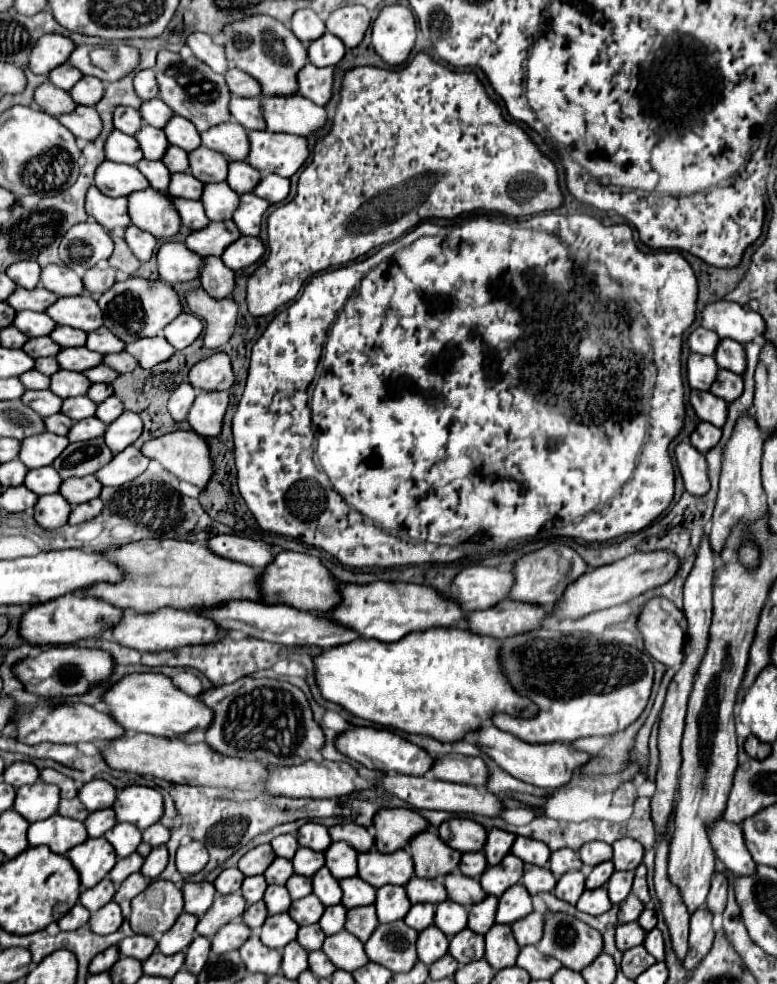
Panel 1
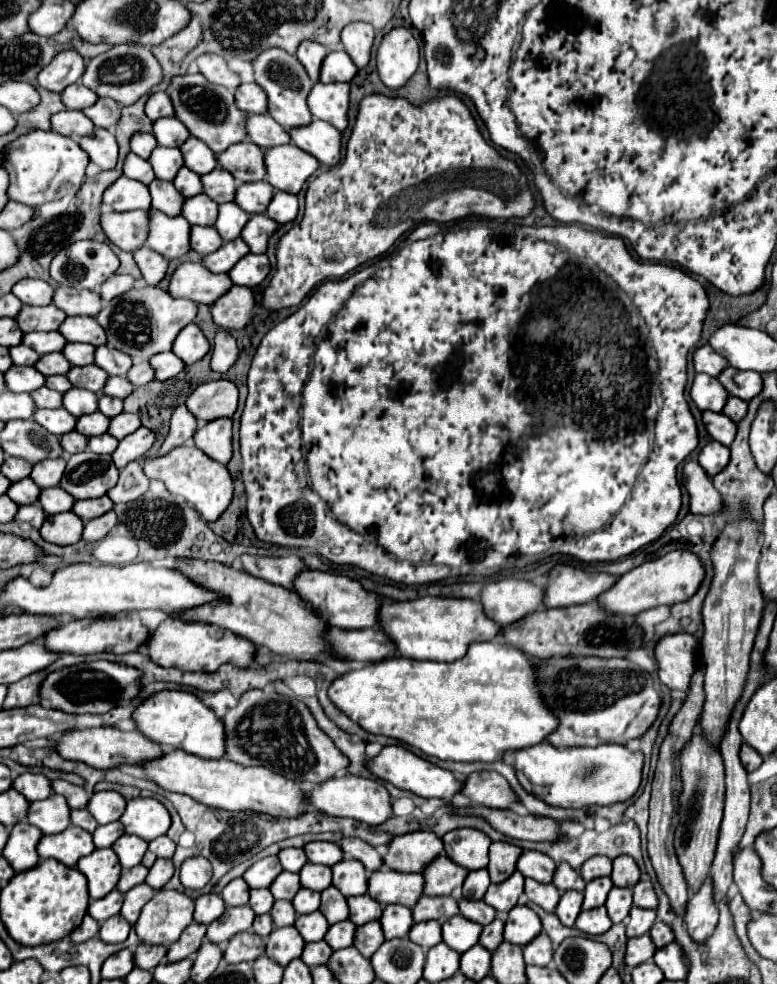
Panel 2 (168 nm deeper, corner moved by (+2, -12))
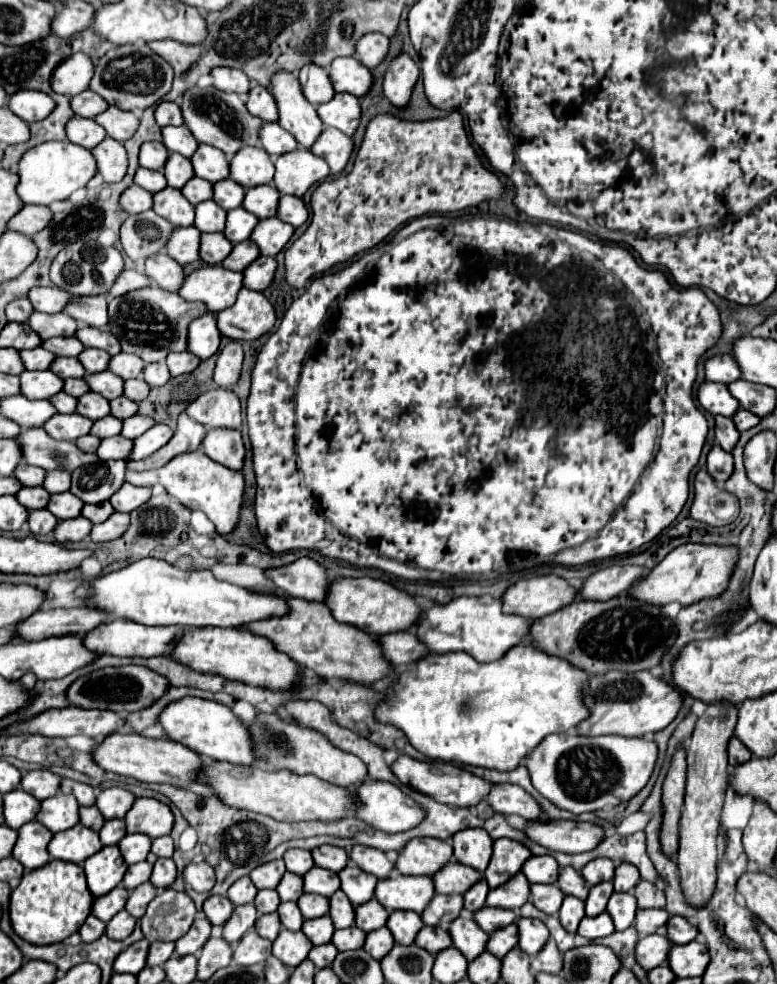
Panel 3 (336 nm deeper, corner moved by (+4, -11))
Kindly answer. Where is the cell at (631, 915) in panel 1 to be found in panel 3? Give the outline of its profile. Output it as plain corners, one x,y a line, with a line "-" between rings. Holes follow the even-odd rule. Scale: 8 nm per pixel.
638,909
634,927
640,935
652,935
662,929
668,919
670,915
666,913
666,909

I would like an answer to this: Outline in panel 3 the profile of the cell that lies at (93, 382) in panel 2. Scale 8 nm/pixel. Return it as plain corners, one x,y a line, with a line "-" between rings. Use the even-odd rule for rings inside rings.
102,371
102,373
90,373
84,377
86,385
90,387
90,391
100,393
106,399
114,399
122,395
122,383
124,379
114,375
112,371

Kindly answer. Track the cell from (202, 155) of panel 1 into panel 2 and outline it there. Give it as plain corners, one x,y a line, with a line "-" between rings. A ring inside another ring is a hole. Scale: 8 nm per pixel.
216,168
216,170
212,170
212,174
204,174
202,182
204,182
204,194
210,196
214,202
218,202
218,204
234,202
238,186
236,186
236,180
232,178
232,174
228,174
228,170

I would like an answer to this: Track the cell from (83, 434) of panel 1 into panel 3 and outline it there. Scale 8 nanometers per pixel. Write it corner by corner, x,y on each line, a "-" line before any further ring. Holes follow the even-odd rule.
122,435
106,437
106,439
100,441
100,447
98,447
96,455
102,461
108,461
108,459
122,459
122,461
126,461
130,449
132,449
132,441
130,439
124,439

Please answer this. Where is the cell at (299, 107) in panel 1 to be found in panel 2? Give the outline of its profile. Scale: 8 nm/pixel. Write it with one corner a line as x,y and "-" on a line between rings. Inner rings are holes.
314,120
302,130
288,130
292,144
312,154
326,166
336,166
342,158
342,132
328,122

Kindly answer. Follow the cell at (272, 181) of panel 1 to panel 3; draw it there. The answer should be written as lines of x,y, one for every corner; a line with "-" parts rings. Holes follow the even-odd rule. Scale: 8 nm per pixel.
282,195
278,203
278,219
300,227
308,219
308,209
300,197
294,195

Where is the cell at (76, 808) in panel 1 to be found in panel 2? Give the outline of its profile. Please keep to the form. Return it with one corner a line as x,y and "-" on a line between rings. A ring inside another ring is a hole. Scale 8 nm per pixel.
84,808
84,810
72,810
72,824
80,826
88,832
94,832
98,828
98,822
92,818
92,814

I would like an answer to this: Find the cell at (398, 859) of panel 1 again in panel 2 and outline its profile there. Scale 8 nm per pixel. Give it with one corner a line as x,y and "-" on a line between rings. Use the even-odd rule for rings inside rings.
376,870
368,880
368,894
388,906
402,904
412,908
424,894
424,876
422,874
396,874
392,870

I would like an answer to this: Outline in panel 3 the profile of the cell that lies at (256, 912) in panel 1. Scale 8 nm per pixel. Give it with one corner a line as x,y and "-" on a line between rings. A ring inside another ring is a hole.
268,913
268,915
262,915
258,919
258,925
256,925
256,933
264,939
270,939
274,941
278,937
278,931
280,931
280,919
278,919
278,913

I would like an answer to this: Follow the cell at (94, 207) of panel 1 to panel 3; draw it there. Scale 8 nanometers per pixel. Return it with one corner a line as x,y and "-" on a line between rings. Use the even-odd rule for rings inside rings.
154,211
128,215
120,227
120,243
132,261
146,259
154,253
164,251
172,229
174,227

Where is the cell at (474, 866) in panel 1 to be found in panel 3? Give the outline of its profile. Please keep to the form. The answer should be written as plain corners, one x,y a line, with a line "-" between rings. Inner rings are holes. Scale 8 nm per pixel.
482,879
482,881
478,881
478,885
472,885
464,893
464,907
468,911
478,911
484,905
486,893
488,893
488,883
486,883
486,879

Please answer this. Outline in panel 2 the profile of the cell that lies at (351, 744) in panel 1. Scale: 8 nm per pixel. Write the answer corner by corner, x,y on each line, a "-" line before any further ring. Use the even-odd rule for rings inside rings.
384,746
382,752
374,760
368,762
368,768
376,778
386,780
400,790
408,790
408,792
422,796
422,798
440,798
446,804
450,804
452,798
464,788
464,782
456,780
456,776
450,770
434,766
432,762
412,754
410,750
406,750
402,746

